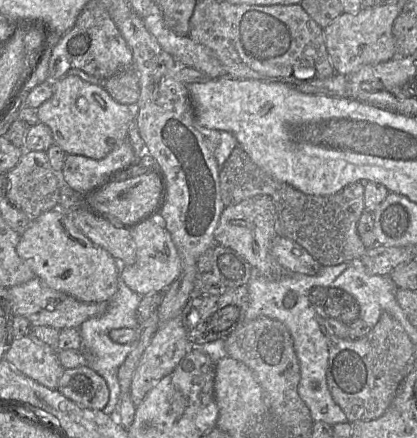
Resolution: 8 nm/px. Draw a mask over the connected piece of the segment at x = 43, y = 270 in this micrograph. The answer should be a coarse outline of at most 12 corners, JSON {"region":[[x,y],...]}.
{"region":[[59,208],[32,220],[16,252],[80,301],[117,292],[121,264]]}

